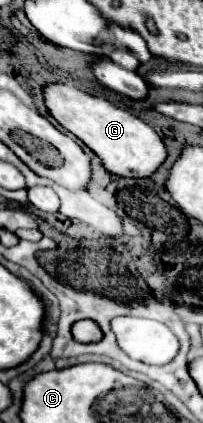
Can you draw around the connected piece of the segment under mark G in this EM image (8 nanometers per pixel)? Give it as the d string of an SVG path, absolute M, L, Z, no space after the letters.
M64 83L48 85L44 97L50 115L82 143L86 143L102 159L108 173L124 179L152 177L152 173L156 173L156 169L166 161L168 149L160 135L130 111Z

